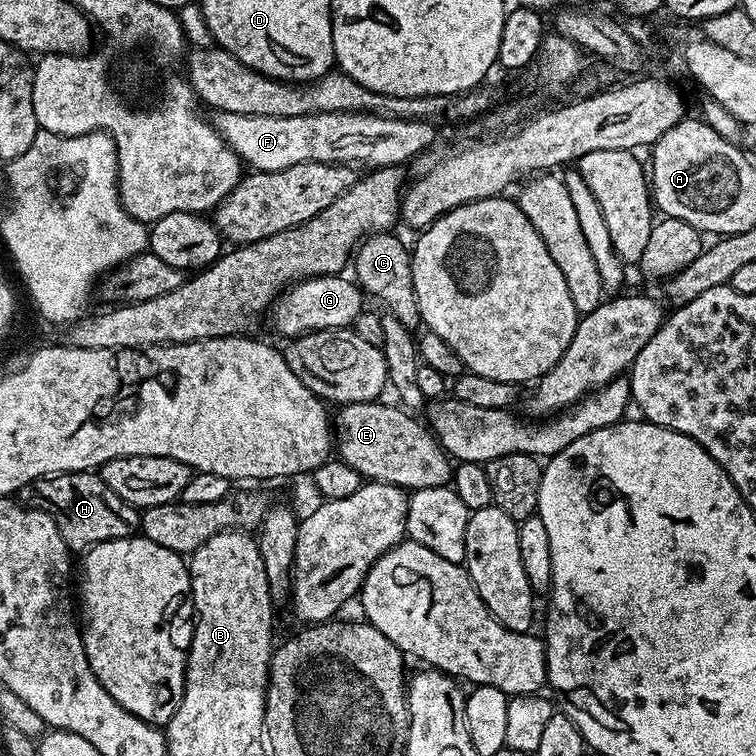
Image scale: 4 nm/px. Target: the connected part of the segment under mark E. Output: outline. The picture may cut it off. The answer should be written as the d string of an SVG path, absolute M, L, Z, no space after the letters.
M395 403L346 404L334 416L339 459L348 463L365 481L396 484L405 490L442 486L452 479L453 461L436 436L415 420L411 411Z

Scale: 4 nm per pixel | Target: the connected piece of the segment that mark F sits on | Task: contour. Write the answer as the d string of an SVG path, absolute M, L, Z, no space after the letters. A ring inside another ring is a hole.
M216 112L214 118L214 127L219 132L221 138L232 147L232 151L240 157L241 161L249 169L257 172L273 172L274 170L286 170L290 166L298 166L302 162L326 162L327 164L347 164L349 166L361 166L368 164L369 169L382 167L394 167L396 165L407 165L407 160L415 158L419 152L424 152L436 140L435 123L427 120L403 120L393 116L379 116L373 112L319 112L318 114L306 114L305 116L255 116L254 114L230 114L229 112Z

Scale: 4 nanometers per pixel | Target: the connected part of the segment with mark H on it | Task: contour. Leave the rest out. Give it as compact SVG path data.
M92 470L87 472L60 472L57 476L43 476L41 480L30 482L26 487L20 489L18 500L19 503L25 506L39 508L47 516L54 518L54 522L58 526L58 530L62 534L66 546L73 553L77 552L77 554L87 552L95 544L110 542L118 538L126 538L133 535L140 527L141 509L120 498L103 481L103 478Z

